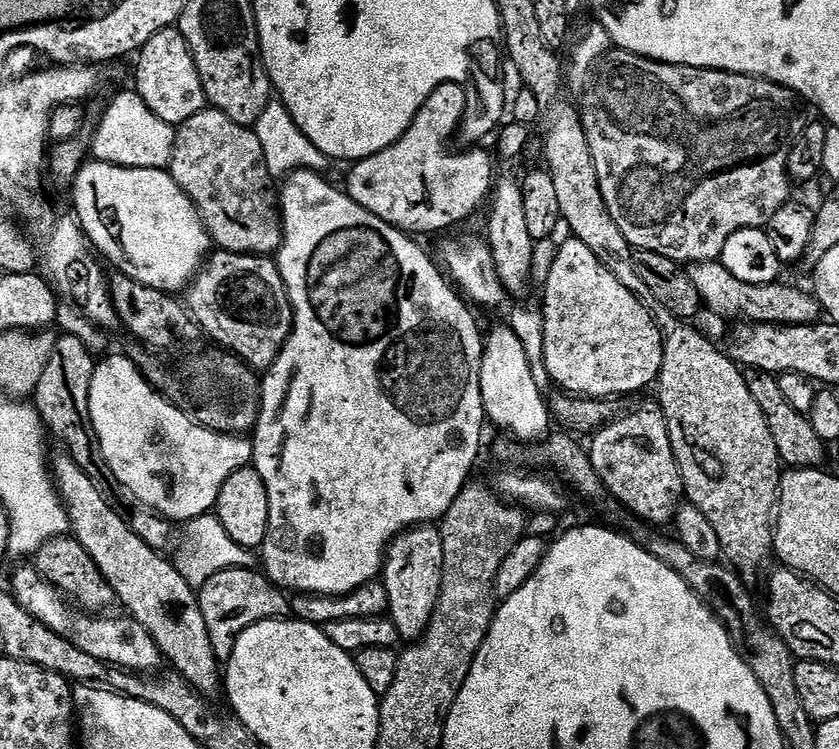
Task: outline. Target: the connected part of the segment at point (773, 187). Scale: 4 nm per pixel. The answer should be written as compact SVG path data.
M610 50L602 59L600 59L594 67L592 73L588 75L587 80L582 85L580 100L578 99L578 111L580 120L584 124L586 130L586 138L590 142L590 154L594 158L594 170L598 170L598 186L602 190L602 198L606 198L606 206L610 218L614 218L614 222L618 222L618 230L622 230L622 234L628 239L628 243L633 249L641 252L657 252L666 258L675 260L681 266L691 266L699 264L701 260L719 260L722 250L726 246L726 241L730 239L730 234L734 234L738 230L746 230L747 228L763 228L767 229L770 218L774 218L774 214L778 214L778 210L782 210L784 204L789 203L788 196L794 189L793 181L788 174L788 159L790 158L790 150L795 146L797 140L804 135L806 127L806 119L804 120L804 112L802 101L796 93L791 92L789 88L783 88L780 84L772 84L769 80L759 80L756 76L747 76L741 72L719 72L716 68L691 68L685 64L664 64L660 60L652 60L649 56L639 56L633 52L623 50Z

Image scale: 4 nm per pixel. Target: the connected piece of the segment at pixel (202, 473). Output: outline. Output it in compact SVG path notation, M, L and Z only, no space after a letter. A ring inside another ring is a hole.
M124 354L108 356L97 363L90 382L90 418L96 437L100 439L102 454L106 454L110 470L114 470L114 478L118 478L118 482L122 482L122 486L126 486L126 490L147 508L155 508L161 516L173 522L187 522L209 515L216 507L222 486L226 486L226 478L230 478L234 470L242 470L253 463L251 439L215 432L197 424L187 412L175 408L161 396L145 380L134 361Z

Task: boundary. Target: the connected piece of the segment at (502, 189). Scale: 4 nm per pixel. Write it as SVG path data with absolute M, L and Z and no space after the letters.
M500 177L495 181L494 191L490 196L488 212L488 233L486 239L488 249L492 251L494 266L498 270L498 278L502 282L505 293L520 296L528 288L534 271L534 250L537 241L530 238L527 230L524 199L522 199L522 183L517 179Z

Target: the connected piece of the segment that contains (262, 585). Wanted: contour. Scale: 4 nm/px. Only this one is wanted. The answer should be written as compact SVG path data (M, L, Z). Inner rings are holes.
M256 568L222 570L199 588L198 595L202 618L206 618L206 630L210 630L210 646L214 646L214 654L222 662L230 659L238 638L247 628L263 620L285 619L290 612L285 589L273 584L263 571Z

